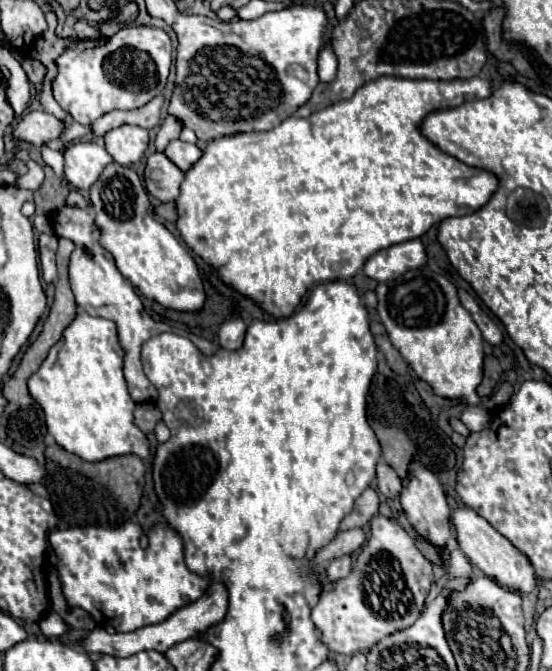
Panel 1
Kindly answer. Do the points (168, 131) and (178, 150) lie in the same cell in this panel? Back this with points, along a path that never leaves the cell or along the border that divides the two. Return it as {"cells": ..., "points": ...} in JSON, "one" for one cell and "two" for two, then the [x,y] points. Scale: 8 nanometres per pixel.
{"cells":"two","points":[[161,154],[164,152],[166,145],[168,145],[170,141],[179,138]]}

